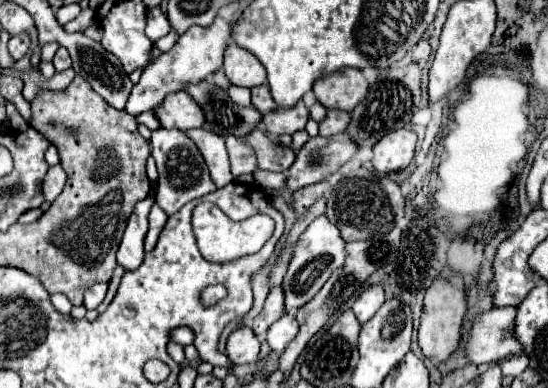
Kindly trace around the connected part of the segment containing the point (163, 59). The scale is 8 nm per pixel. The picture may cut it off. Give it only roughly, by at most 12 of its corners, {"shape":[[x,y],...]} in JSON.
{"shape":[[230,25],[190,27],[154,59],[124,109],[152,111],[164,95],[222,67]]}

